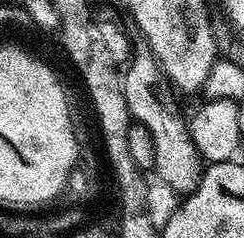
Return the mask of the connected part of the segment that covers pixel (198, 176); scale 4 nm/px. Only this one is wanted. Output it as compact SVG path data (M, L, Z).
M136 28L129 31L128 37L133 54L125 67L122 87L128 100L130 117L137 125L146 126L148 132L152 132L152 140L156 144L153 173L160 180L164 180L164 184L168 184L168 188L172 188L175 194L191 194L198 186L198 181L202 179L204 159L198 153L190 135L187 119L184 114L182 118L182 110L174 99L176 91L166 79L166 73L162 71L160 63L154 59L149 44Z

